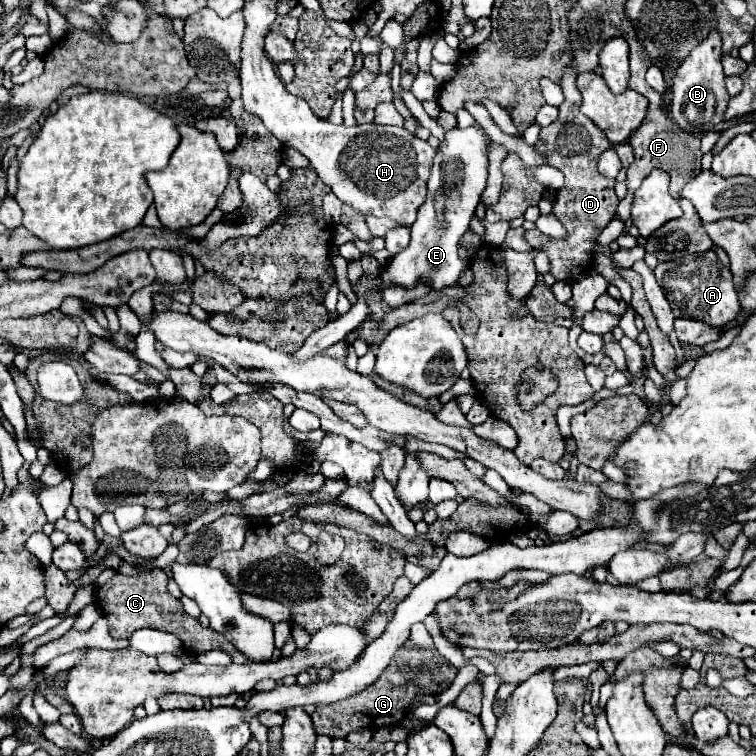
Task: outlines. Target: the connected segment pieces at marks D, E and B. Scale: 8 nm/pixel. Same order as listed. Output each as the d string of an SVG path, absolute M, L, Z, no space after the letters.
M572 66L564 68L564 76L560 80L560 86L564 92L564 102L558 108L560 114L550 126L540 130L540 138L534 146L536 152L546 158L546 164L558 168L566 178L564 186L556 192L554 210L552 210L552 214L566 228L566 236L552 238L548 234L542 234L536 228L524 232L524 238L530 244L530 248L538 248L538 250L546 252L546 256L550 260L550 274L556 280L564 280L564 282L570 282L570 278L574 282L584 272L590 272L590 266L594 262L592 254L594 254L594 246L596 246L596 236L614 218L616 206L620 202L618 196L614 194L614 180L604 178L596 170L600 154L606 148L610 148L610 140L596 124L592 124L592 120L588 116L580 114L582 96L574 84L576 76L578 76L576 68L572 68Z
M454 128L446 132L446 144L438 148L438 156L432 164L432 174L428 180L428 202L418 208L418 218L410 226L410 244L400 254L396 254L388 266L384 266L378 294L390 286L414 288L416 284L426 284L432 290L442 290L458 284L462 270L468 266L468 262L458 256L458 242L470 228L470 220L474 218L474 210L488 178L486 142L488 138L482 128Z
M712 32L694 52L678 66L676 76L672 78L672 106L670 114L674 116L676 124L690 132L706 132L712 130L716 124L722 122L722 112L726 110L726 104L730 100L726 86L724 86L724 72L722 72L722 56L720 56L720 46L722 40L718 32Z

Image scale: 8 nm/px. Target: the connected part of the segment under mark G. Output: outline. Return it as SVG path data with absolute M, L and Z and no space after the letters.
M400 650L402 656L394 656L390 662L390 668L378 678L378 684L372 684L360 692L358 696L352 696L350 700L340 700L338 704L322 704L322 708L316 708L312 714L312 722L316 728L316 734L326 732L330 738L346 738L352 730L374 729L396 725L400 718L408 712L410 700L416 694L432 694L446 690L454 676L456 668L444 662L444 658L428 652L428 650Z

